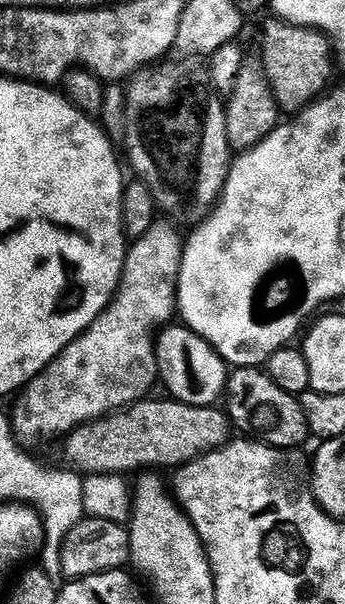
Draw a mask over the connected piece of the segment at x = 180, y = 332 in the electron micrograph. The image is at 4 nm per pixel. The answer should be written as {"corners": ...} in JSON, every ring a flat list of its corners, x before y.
{"corners":[[180,325,180,327,173,326,164,328,156,338,156,357,158,359,159,376,162,385,164,384,169,391,168,396,172,400,179,401,182,405,187,406,210,408,218,404,227,390,227,378,229,376,227,363,205,338,197,335,192,329,188,329,185,325]]}

